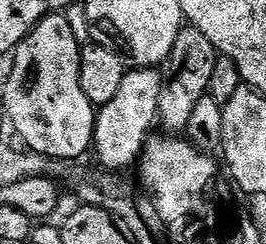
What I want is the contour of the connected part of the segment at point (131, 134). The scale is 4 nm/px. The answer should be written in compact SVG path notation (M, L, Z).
M153 66L127 69L123 83L117 89L116 96L97 111L94 120L94 144L93 153L98 153L98 158L103 167L111 172L122 172L127 168L133 167L141 159L142 149L146 146L147 138L151 137L150 130L159 121L158 109L160 108L160 92L166 89L167 79L161 69Z

